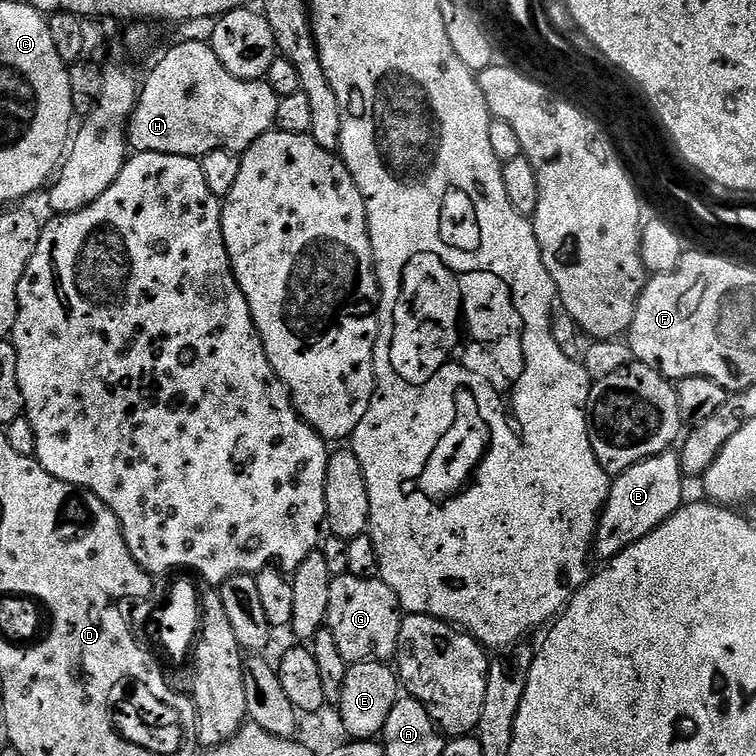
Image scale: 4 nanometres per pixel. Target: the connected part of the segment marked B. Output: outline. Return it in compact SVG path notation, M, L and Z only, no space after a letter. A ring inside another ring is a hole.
M676 450L646 458L615 477L596 527L595 559L600 559L600 562L613 560L618 553L626 550L626 546L638 542L638 538L646 538L646 534L662 526L662 522L666 522L666 518L685 503L684 483L686 477L680 465L680 453Z

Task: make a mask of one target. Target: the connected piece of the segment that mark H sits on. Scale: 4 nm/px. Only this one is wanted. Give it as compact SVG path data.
M200 38L176 42L176 45L153 66L152 73L148 76L148 81L146 79L143 81L140 96L136 100L136 108L133 110L132 116L126 125L126 139L136 152L157 152L158 154L174 154L175 156L191 156L193 158L205 156L214 150L226 150L227 152L243 154L252 143L258 138L262 138L262 134L273 131L276 115L278 114L279 101L280 97L274 94L274 90L268 85L267 79L243 80L242 78L234 78L230 74L230 70L226 70L226 66L222 66L222 62L218 62L218 54L214 54L211 43L205 42Z

